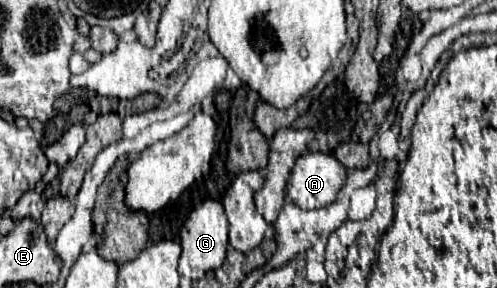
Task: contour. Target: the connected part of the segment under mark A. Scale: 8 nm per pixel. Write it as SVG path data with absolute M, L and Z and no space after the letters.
M308 152L296 160L288 180L290 200L306 210L328 206L346 182L346 168L334 154Z

